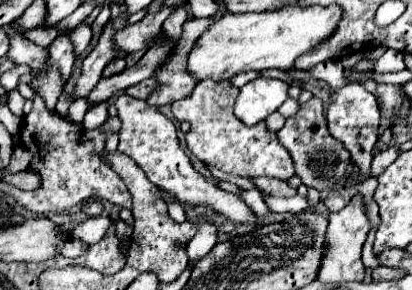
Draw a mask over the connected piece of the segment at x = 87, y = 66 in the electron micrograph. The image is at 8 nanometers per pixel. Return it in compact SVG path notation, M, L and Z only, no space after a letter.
M119 17L119 19L113 19L111 23L105 25L99 41L97 41L97 47L85 57L83 61L83 67L81 67L81 77L75 81L75 87L73 87L73 97L71 101L79 99L79 97L85 97L93 87L95 83L101 79L101 71L103 67L117 59L117 51L113 51L113 43L111 43L111 37L113 37L113 31L117 31L117 27L123 27L125 25L125 17Z

